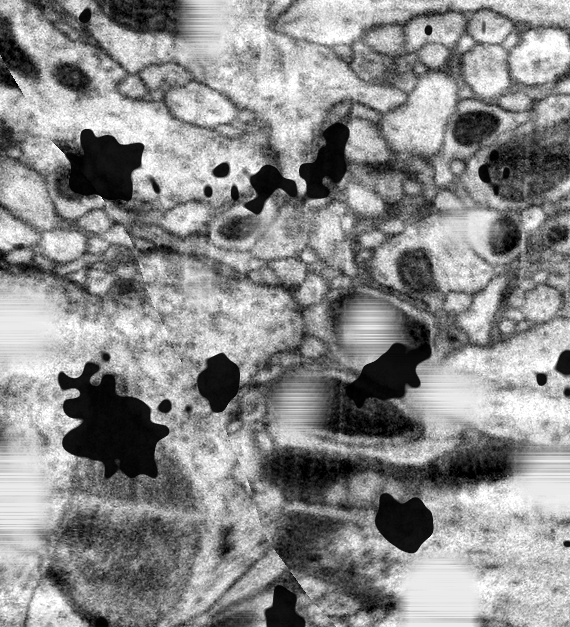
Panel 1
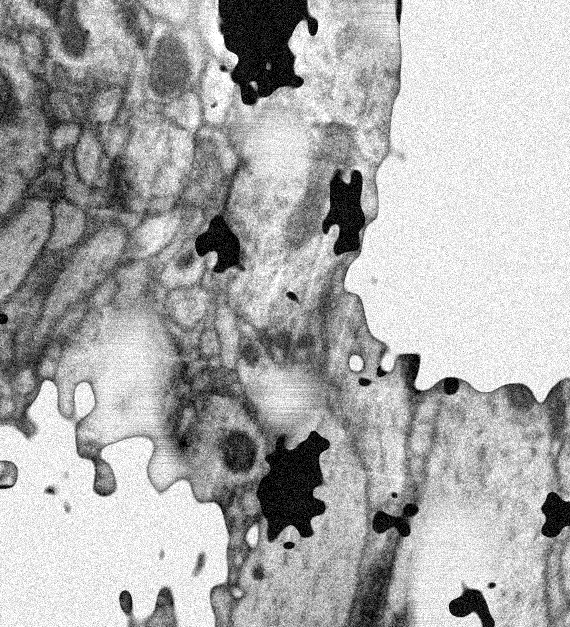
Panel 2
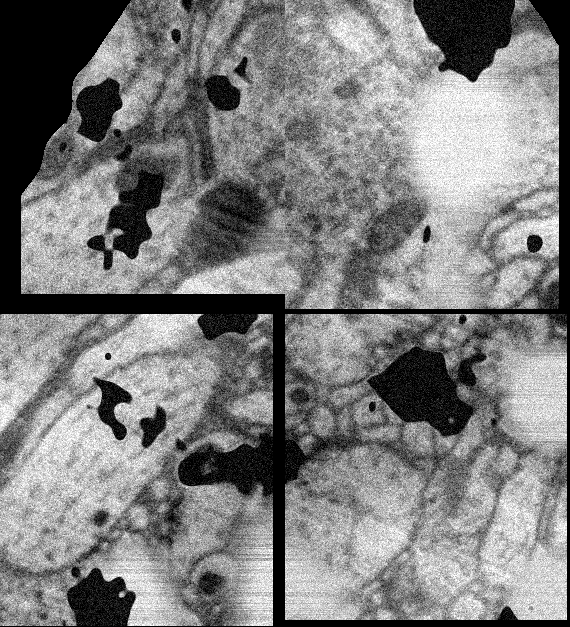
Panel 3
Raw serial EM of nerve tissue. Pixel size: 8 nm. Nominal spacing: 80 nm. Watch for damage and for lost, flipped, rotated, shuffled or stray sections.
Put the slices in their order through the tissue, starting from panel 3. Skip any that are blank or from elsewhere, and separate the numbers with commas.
3, 2, 1

